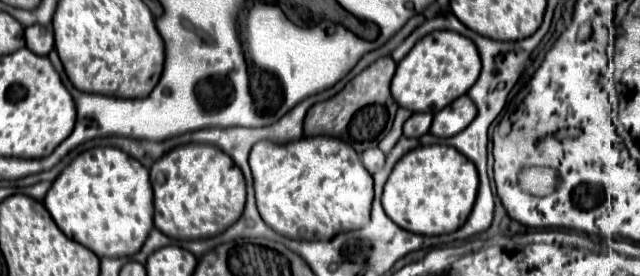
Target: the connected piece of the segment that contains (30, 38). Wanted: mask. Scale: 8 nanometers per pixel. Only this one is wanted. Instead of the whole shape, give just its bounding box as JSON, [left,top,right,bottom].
[26,26,54,56]

